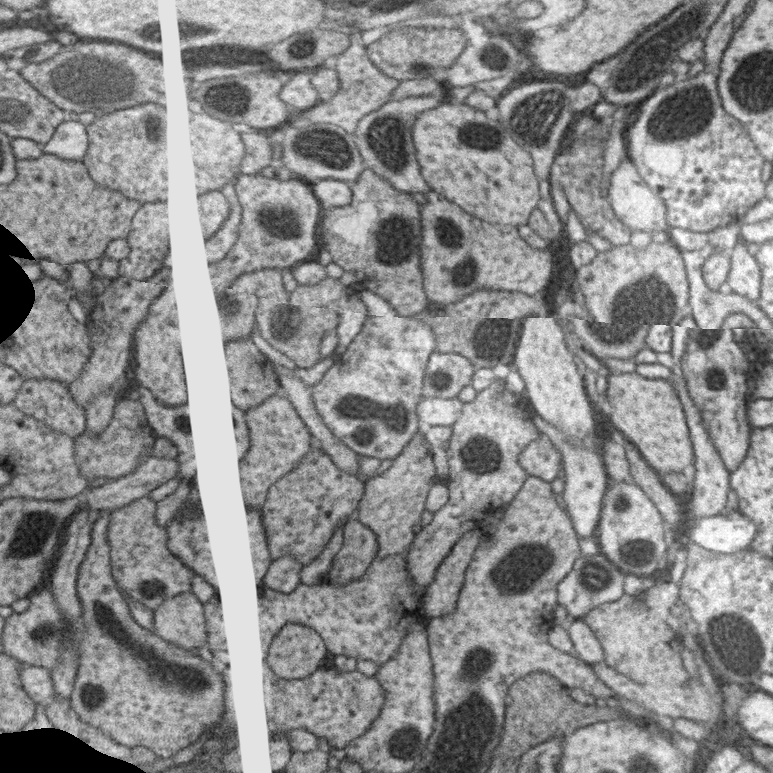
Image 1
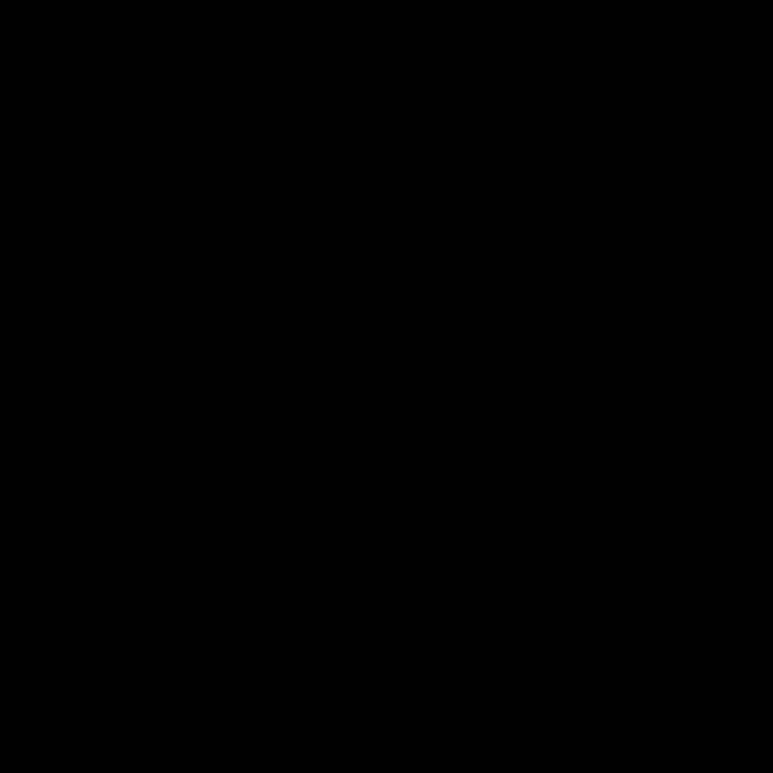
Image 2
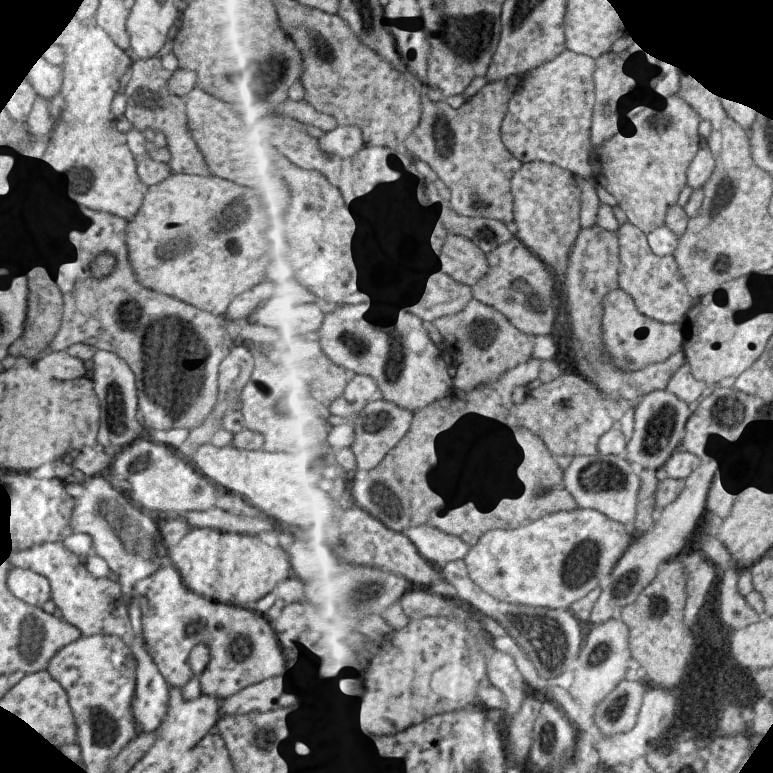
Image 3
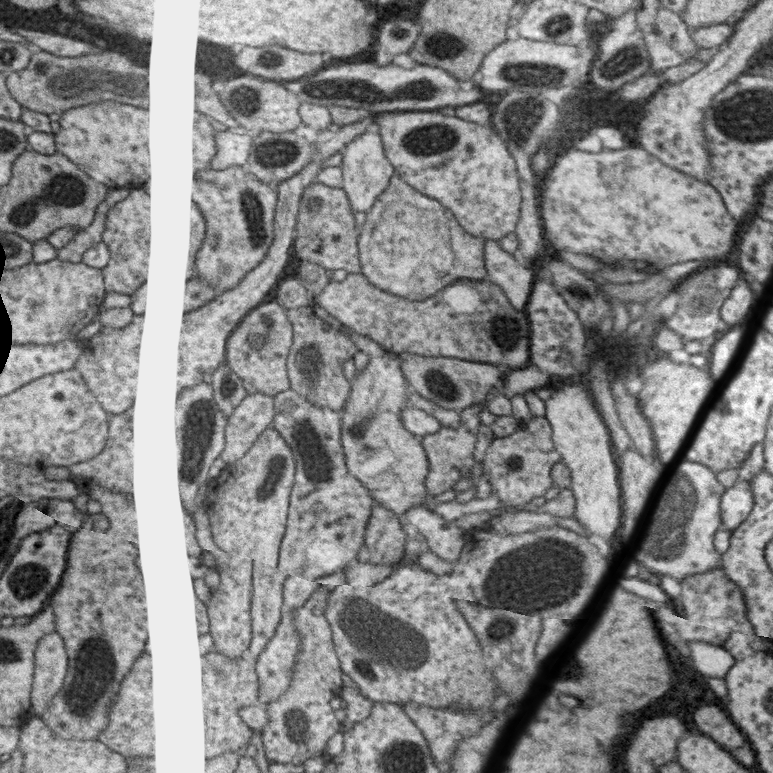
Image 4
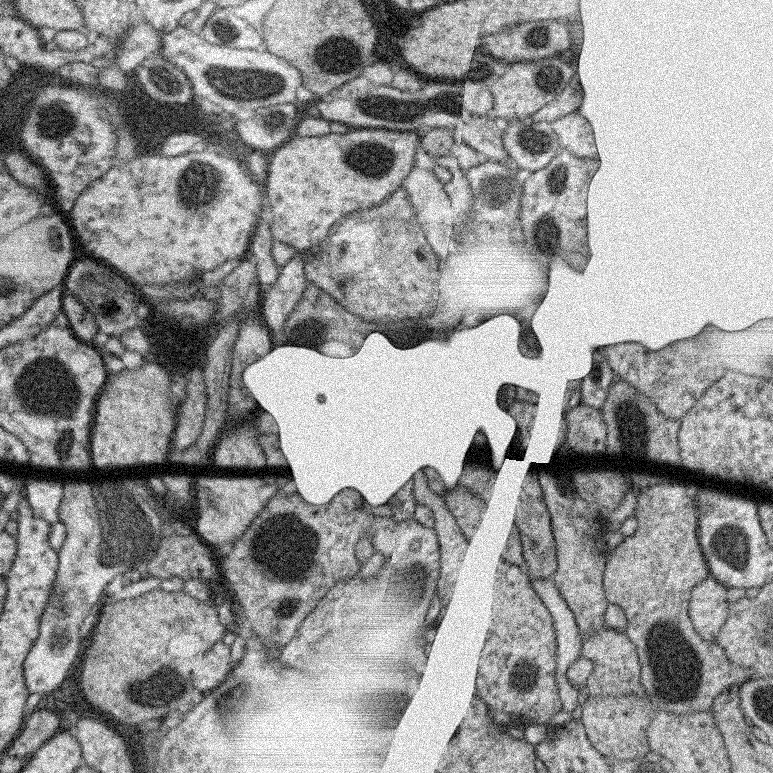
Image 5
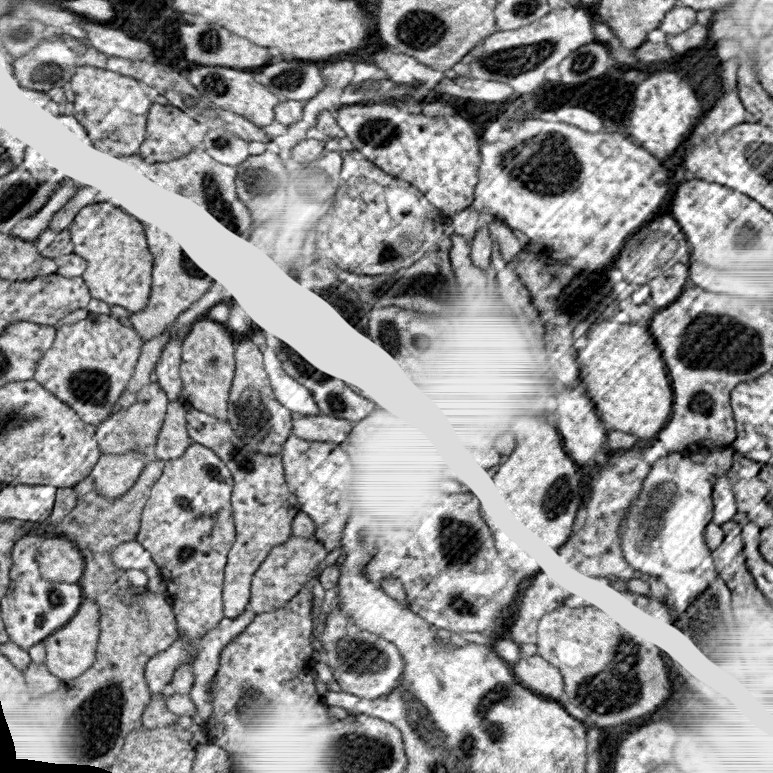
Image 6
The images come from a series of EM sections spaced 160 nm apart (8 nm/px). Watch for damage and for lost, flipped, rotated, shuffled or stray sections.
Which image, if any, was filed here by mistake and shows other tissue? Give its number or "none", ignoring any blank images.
none

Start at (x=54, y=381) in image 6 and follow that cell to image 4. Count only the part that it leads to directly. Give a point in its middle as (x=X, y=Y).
(x=120, y=365)

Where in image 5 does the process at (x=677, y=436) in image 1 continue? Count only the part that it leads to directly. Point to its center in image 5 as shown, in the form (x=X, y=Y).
(x=136, y=412)

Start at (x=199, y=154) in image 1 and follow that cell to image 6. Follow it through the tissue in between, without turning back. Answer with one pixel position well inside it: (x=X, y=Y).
(x=113, y=109)

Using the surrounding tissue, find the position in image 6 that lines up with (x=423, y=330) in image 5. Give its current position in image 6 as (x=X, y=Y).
(x=347, y=276)

